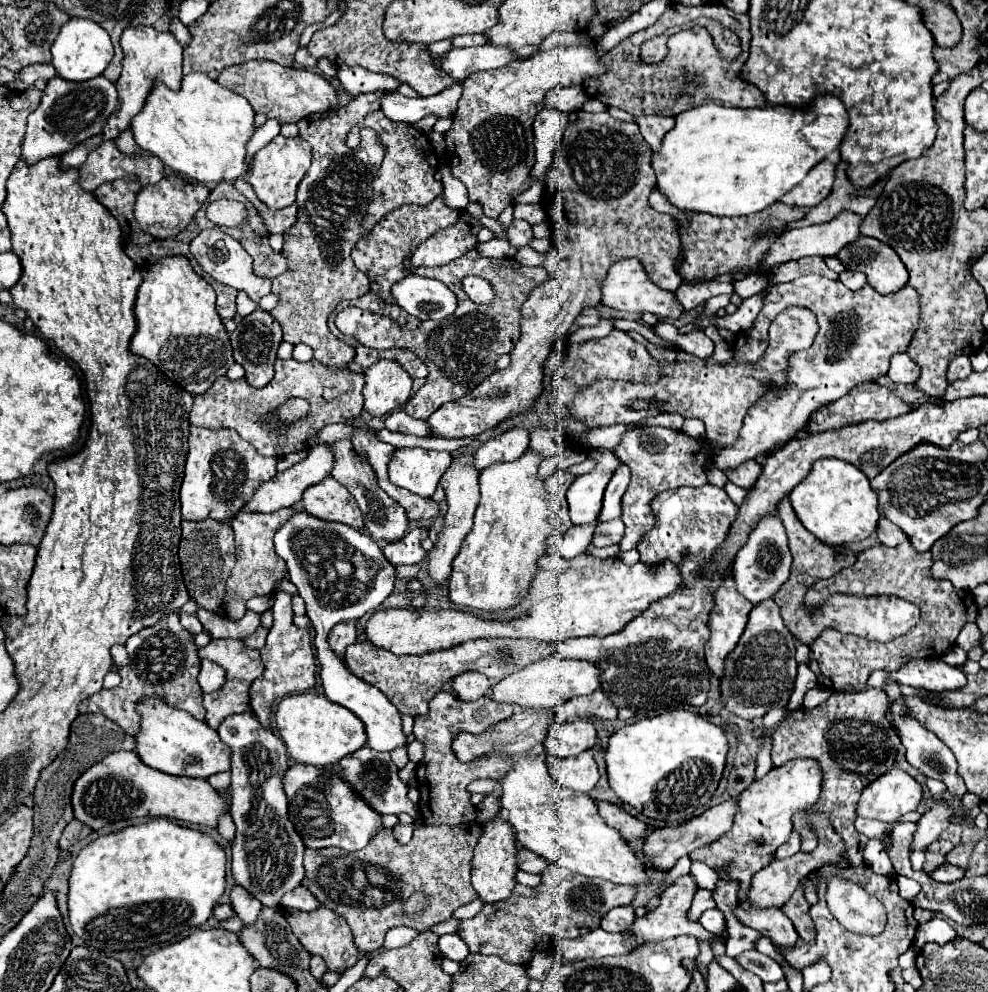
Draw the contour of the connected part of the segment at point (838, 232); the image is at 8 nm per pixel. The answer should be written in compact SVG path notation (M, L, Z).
M839 214L839 218L833 218L831 222L823 224L823 226L807 226L807 228L795 228L795 230L789 230L789 232L783 232L781 238L777 238L763 262L767 262L767 266L775 266L775 264L781 264L781 262L789 262L789 260L799 260L803 256L835 256L837 250L841 250L847 242L853 242L857 236L859 236L859 222L863 218L855 218L855 214Z

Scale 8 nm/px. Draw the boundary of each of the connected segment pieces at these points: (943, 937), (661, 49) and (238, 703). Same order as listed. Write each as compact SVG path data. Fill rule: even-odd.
M933 916L929 922L925 924L919 924L917 928L917 936L915 936L915 946L921 948L923 944L927 942L935 942L935 944L947 944L949 938L957 936L955 930L949 926L947 920L939 918L939 916Z
M661 34L661 36L655 36L641 44L639 58L643 64L655 64L655 62L663 60L665 54L667 54L667 34Z
M223 638L223 640L209 642L199 652L199 658L213 660L213 662L221 664L225 668L225 672L227 672L225 686L221 690L217 690L217 694L203 694L203 706L207 710L207 724L213 730L217 730L219 724L227 716L231 716L231 714L243 714L243 712L249 712L251 710L251 704L249 704L249 688L251 688L253 680L257 680L263 674L265 666L263 666L257 650L251 650L241 640L231 640L231 638Z

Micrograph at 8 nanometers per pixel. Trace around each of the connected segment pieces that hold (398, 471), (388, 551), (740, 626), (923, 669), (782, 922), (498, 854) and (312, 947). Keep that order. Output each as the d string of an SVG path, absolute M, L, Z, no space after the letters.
M395 448L387 464L389 480L413 494L431 498L451 460L453 456L449 452L425 448Z
M413 528L403 540L383 544L383 554L395 566L399 566L399 564L419 564L423 560L423 548L419 546L419 542L421 542L421 538L427 537L427 528Z
M727 578L727 582L723 582L723 586L719 586L719 590L715 592L715 610L711 612L709 622L711 638L705 646L705 660L717 680L723 678L725 658L729 652L735 650L747 626L751 608L751 602L747 602L735 590L733 578Z
M923 658L923 660L911 660L907 666L899 668L897 672L887 672L877 670L873 672L867 681L867 688L883 688L885 680L891 678L899 684L909 684L909 686L919 686L923 690L929 690L933 694L939 692L949 692L949 690L959 690L965 686L967 678L965 674L955 668L945 664L943 660L935 658Z
M735 908L735 918L741 924L755 928L763 936L771 938L775 946L791 946L791 942L795 942L797 938L793 922L783 914L781 908L761 908L761 910Z
M503 818L485 822L483 834L471 858L471 886L475 888L479 900L483 900L485 904L493 904L507 898L507 894L511 894L513 886L517 884L515 882L517 870L519 868L515 864L515 834L511 826Z
M320 906L316 910L310 912L298 910L285 910L285 918L291 928L293 934L299 938L299 942L303 944L303 948L311 954L311 956L321 956L327 962L327 970L331 972L339 972L343 974L347 968L353 968L355 962L359 960L359 952L353 944L353 936L349 930L349 924L345 922L343 916L337 915L325 906Z

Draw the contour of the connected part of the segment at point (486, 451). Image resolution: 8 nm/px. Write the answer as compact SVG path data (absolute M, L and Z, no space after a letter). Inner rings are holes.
M515 428L505 434L499 434L485 442L473 456L477 470L483 470L495 462L513 462L525 454L529 446L529 432L525 428Z

